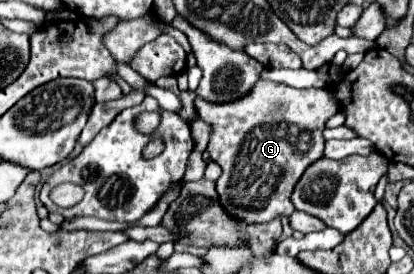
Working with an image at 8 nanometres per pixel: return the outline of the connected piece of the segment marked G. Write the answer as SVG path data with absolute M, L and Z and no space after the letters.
M258 81L250 93L236 101L210 103L196 97L194 107L200 119L214 125L206 151L210 159L222 167L222 177L216 181L216 189L222 205L226 205L226 211L250 223L272 221L276 215L288 217L294 211L290 197L296 183L300 181L302 173L322 157L324 123L338 111L338 103L330 97L330 89L294 89L276 81Z

